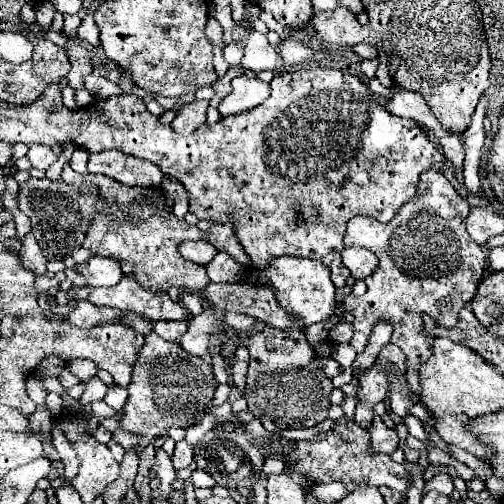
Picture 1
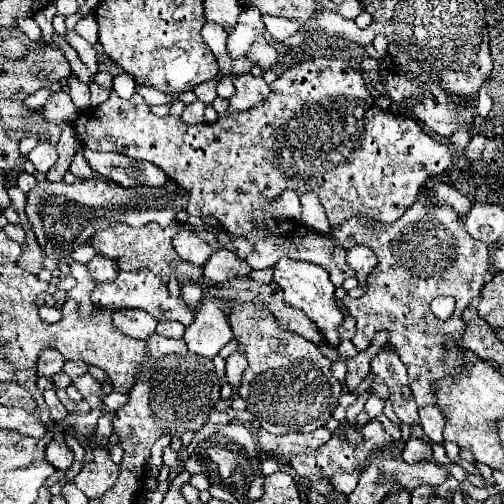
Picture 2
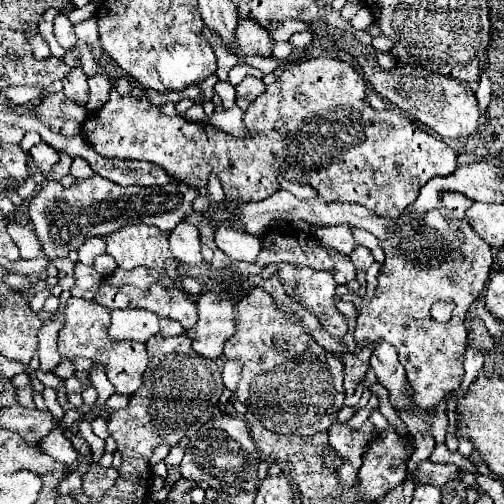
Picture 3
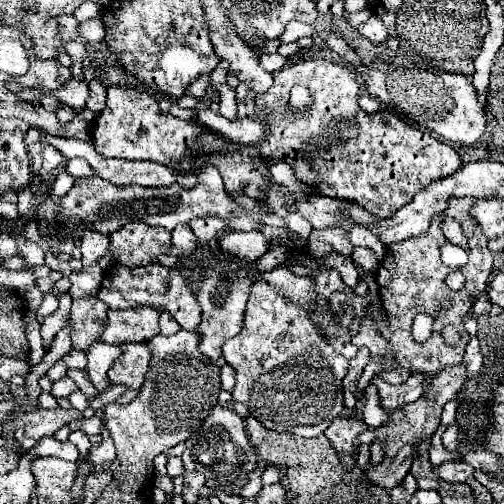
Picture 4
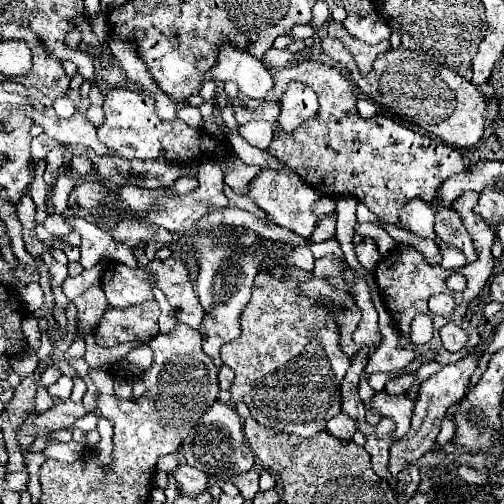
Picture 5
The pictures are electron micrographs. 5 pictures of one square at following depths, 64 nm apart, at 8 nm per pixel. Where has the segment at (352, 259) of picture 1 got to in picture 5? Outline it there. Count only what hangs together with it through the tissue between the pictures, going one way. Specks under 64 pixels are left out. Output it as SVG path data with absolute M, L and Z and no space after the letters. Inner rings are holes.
M366 238L362 244L356 246L356 256L358 256L360 264L362 264L368 272L374 272L378 260L382 258L380 252L378 252L378 248L376 248L374 244L376 244L376 242L374 242L372 238Z

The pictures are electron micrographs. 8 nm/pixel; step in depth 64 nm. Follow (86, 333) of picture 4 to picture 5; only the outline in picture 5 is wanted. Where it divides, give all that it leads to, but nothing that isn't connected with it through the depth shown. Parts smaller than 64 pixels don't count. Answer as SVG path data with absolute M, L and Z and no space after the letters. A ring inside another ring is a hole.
M94 286L90 288L86 294L78 296L72 300L74 306L76 306L76 318L78 318L78 324L86 330L86 332L94 332L102 320L102 314L106 312L108 308L108 302L106 302L106 296L102 292L100 286Z

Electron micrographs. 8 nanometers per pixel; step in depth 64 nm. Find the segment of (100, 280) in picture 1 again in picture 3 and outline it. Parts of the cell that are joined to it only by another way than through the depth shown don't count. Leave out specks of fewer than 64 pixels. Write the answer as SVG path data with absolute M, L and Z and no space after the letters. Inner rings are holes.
M102 254L102 256L98 256L96 260L94 260L94 270L100 274L100 276L110 276L110 274L114 274L114 270L116 270L116 260L112 260L112 256L108 256L108 254Z

